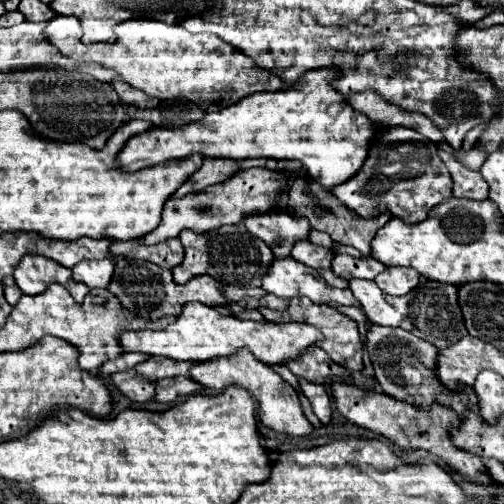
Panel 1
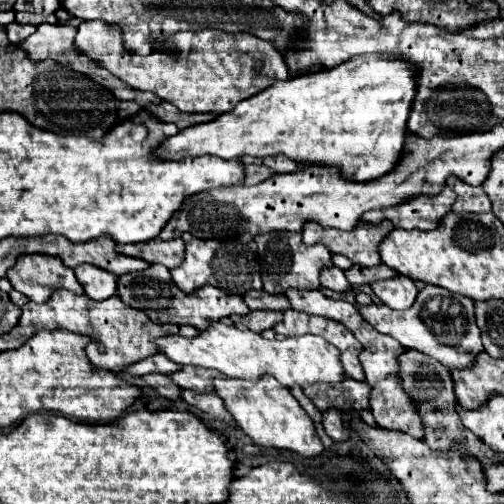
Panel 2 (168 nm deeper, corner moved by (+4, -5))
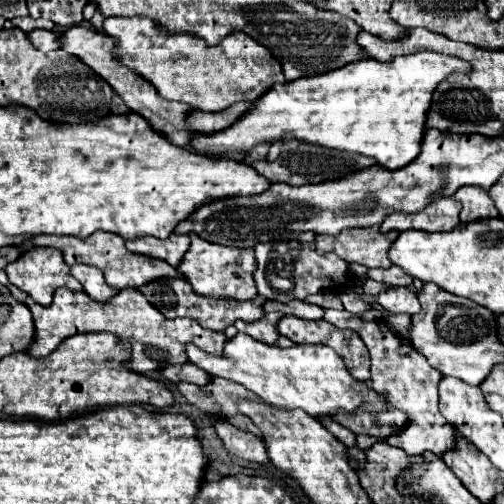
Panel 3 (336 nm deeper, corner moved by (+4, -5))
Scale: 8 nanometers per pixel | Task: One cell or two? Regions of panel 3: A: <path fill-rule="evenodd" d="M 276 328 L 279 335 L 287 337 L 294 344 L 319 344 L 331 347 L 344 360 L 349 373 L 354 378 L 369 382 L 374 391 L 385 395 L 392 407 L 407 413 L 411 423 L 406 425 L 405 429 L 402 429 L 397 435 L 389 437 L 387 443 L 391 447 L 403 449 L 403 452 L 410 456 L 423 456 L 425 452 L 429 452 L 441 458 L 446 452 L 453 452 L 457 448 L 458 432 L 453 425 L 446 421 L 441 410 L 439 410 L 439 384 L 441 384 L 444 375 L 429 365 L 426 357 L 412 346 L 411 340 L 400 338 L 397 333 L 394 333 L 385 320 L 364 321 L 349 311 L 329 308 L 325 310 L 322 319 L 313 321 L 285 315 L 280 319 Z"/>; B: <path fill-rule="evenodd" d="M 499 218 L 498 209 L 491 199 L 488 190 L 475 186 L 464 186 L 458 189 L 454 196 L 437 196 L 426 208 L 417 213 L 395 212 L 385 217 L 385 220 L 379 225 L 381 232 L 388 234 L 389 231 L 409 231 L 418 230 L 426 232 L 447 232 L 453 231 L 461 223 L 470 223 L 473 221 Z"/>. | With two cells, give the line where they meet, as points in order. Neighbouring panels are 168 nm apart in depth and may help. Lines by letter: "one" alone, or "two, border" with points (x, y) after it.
A: two, border (322, 318), (339, 328), (353, 330), (365, 344), (370, 359), (370, 382)
B: two, border (454, 196), (460, 205), (459, 219), (461, 222)

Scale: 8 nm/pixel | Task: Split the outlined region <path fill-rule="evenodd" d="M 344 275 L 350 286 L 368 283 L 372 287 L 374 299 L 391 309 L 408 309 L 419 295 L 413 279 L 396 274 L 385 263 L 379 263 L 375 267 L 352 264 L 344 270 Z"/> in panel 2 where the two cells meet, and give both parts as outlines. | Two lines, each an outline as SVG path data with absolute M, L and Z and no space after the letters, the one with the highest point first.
M379 263L375 267L361 267L361 265L352 264L349 269L344 270L344 275L350 286L358 286L394 277L396 273L385 263Z
M396 274L394 277L369 283L376 301L388 305L391 309L408 309L419 295L413 279Z

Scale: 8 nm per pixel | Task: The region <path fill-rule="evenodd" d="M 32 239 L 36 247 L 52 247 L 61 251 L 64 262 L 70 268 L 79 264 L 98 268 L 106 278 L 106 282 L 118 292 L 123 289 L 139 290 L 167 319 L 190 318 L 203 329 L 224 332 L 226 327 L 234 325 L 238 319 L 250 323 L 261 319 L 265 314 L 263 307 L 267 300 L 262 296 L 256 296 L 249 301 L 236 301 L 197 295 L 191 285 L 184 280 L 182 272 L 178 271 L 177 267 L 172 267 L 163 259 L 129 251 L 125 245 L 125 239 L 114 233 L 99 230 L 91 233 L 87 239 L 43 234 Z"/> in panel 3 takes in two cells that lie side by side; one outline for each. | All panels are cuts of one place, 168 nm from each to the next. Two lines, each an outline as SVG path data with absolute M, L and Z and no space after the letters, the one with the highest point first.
M97 231L91 233L87 239L80 239L72 236L59 236L43 234L33 237L33 244L36 247L52 247L61 251L64 262L72 268L74 265L88 265L98 268L106 278L111 288L118 292L123 289L139 290L142 286L150 284L161 278L183 278L182 272L177 267L172 267L163 259L149 257L129 251L125 245L125 239L110 232Z
M161 278L142 286L142 288L139 288L139 291L167 319L194 319L203 329L214 332L224 332L226 327L234 325L238 319L247 323L261 319L261 317L264 317L265 309L263 307L267 302L266 298L262 296L256 296L254 299L249 299L249 301L236 301L197 295L184 278Z

